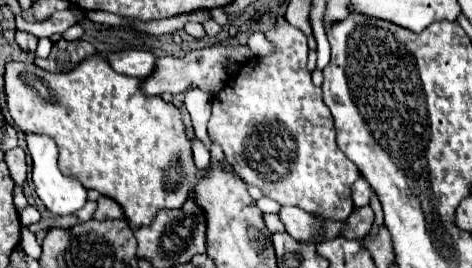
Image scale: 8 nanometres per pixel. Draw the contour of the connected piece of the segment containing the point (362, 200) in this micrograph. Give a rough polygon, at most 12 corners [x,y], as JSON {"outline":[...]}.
{"outline":[[365,178],[353,182],[351,200],[353,204],[367,206],[371,188]]}

